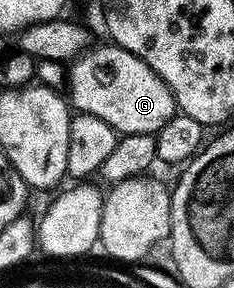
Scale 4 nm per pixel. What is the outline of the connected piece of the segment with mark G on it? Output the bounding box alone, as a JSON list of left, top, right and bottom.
[67,44,178,135]

